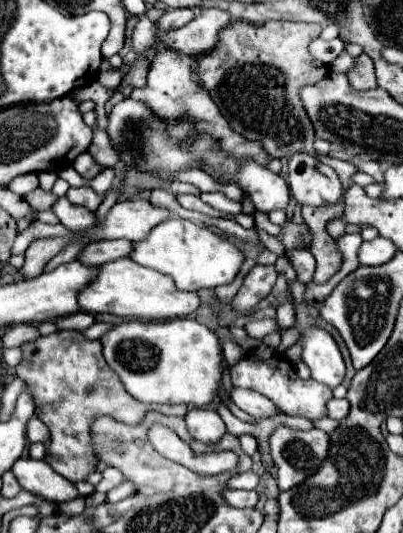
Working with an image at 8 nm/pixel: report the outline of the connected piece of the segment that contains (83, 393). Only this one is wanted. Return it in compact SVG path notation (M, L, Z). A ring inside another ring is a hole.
M56 331L48 337L38 337L22 345L22 363L16 367L16 375L26 381L34 401L36 417L48 425L52 443L44 461L70 481L86 481L96 471L98 457L90 443L90 425L96 417L108 415L124 425L142 423L144 415L154 409L164 415L186 415L186 405L146 405L126 393L118 375L106 365L102 357L102 343L86 339L80 331Z

